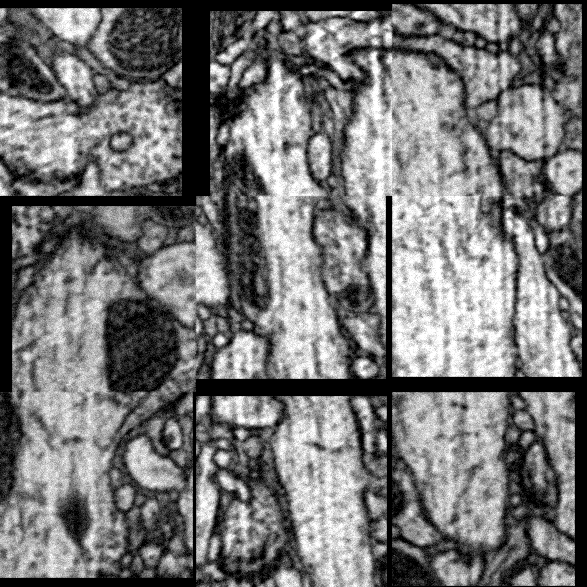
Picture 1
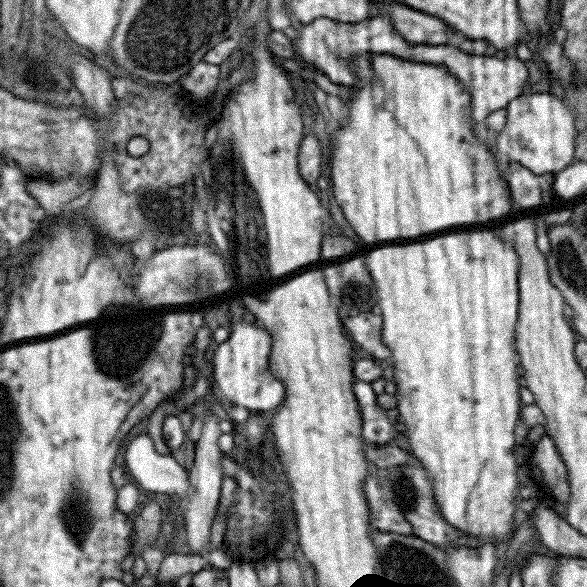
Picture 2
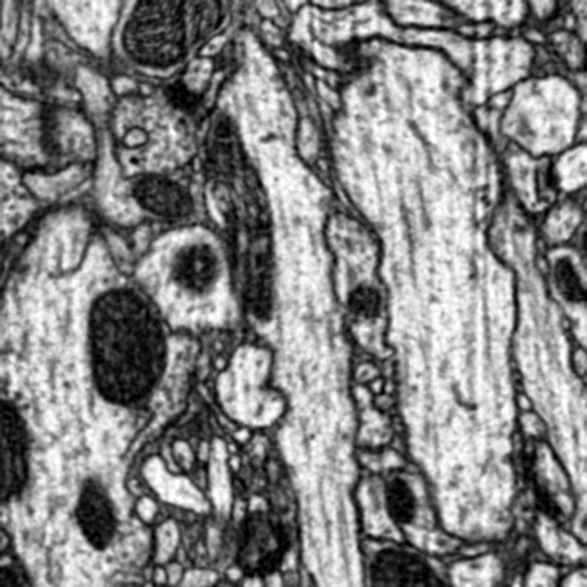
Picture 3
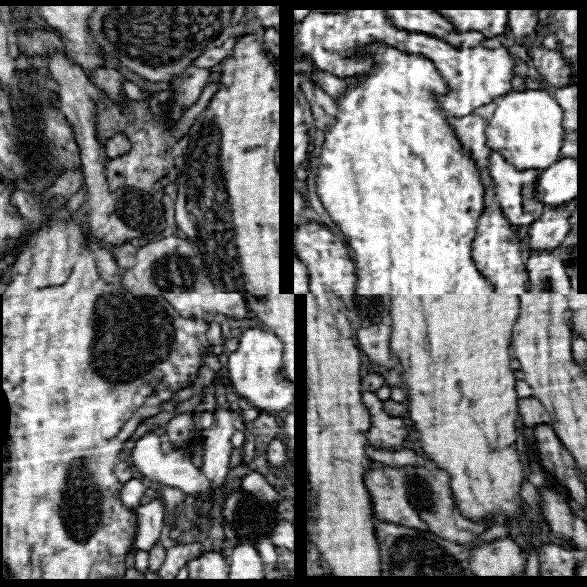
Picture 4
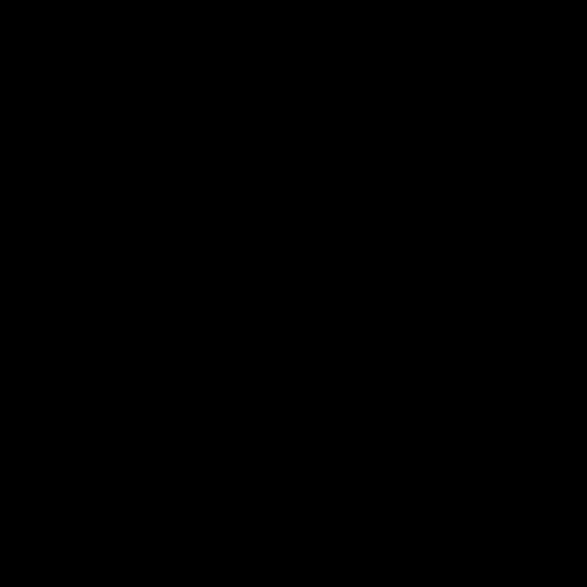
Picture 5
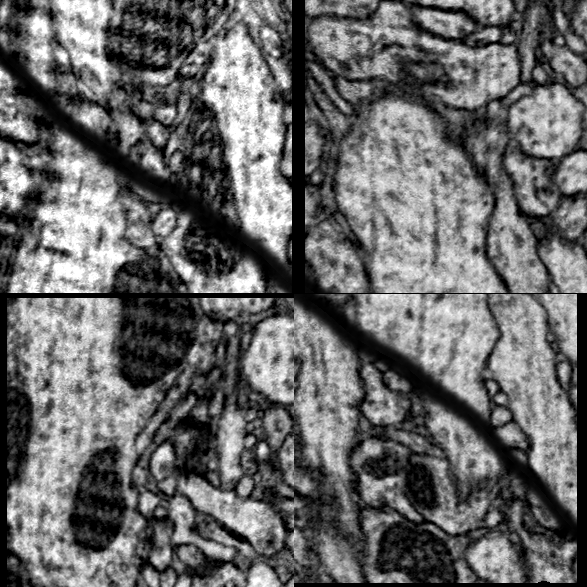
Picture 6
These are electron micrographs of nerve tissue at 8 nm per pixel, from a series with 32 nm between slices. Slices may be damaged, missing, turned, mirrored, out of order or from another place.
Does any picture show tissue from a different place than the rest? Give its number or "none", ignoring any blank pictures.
none

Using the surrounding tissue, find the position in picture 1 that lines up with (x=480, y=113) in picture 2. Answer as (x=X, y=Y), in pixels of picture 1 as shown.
(x=471, y=103)

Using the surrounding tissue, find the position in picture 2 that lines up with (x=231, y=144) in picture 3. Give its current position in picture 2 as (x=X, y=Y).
(x=233, y=159)

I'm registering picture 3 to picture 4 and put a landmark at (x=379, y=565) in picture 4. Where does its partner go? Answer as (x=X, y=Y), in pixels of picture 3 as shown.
(x=362, y=581)

